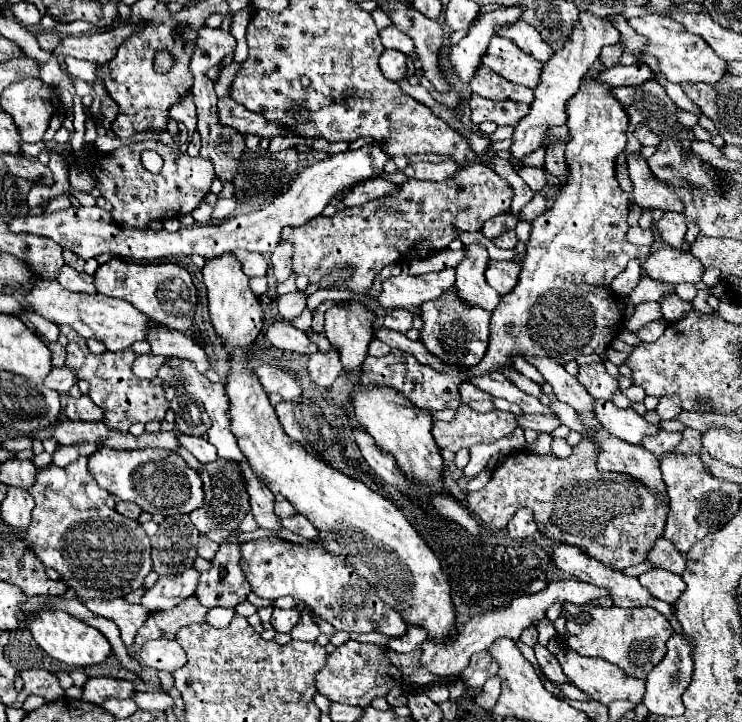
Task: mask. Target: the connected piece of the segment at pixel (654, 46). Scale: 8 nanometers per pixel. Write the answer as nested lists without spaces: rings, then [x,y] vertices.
[[[644,14],[638,18],[630,18],[628,24],[634,28],[636,34],[644,36],[648,42],[642,50],[646,56],[654,56],[658,60],[658,70],[670,80],[670,82],[708,82],[716,84],[726,74],[726,62],[722,58],[716,58],[714,50],[696,34],[688,32],[680,22],[672,20],[670,16],[660,14]]]

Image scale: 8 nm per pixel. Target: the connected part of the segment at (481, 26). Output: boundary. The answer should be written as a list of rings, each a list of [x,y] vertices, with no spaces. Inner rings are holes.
[[[504,6],[494,12],[478,16],[468,34],[456,46],[452,46],[448,54],[454,76],[460,78],[464,84],[470,84],[470,80],[482,66],[482,56],[488,50],[490,38],[496,36],[498,28],[508,28],[516,24],[522,12],[524,12],[522,6]]]

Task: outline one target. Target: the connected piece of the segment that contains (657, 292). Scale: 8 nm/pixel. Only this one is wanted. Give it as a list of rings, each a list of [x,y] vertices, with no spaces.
[[[642,276],[640,278],[640,284],[628,294],[628,300],[630,304],[638,306],[642,302],[650,302],[650,300],[660,300],[666,292],[674,292],[674,286],[672,284],[662,284],[662,282],[656,282],[648,276]]]

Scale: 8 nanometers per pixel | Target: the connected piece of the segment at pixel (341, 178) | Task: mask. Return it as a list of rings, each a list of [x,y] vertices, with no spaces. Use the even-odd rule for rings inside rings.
[[[380,142],[366,144],[358,150],[346,150],[342,154],[334,154],[326,160],[320,160],[308,168],[304,168],[294,184],[278,196],[274,202],[264,206],[262,210],[248,212],[248,214],[236,214],[228,218],[222,224],[208,224],[208,226],[188,226],[180,228],[178,232],[166,232],[164,228],[154,232],[152,228],[124,228],[120,226],[110,212],[92,206],[80,206],[80,208],[66,208],[50,214],[40,214],[40,216],[28,216],[28,218],[14,218],[10,222],[12,232],[30,232],[38,236],[46,236],[60,244],[62,248],[72,250],[80,258],[96,258],[98,254],[114,252],[120,258],[126,260],[138,260],[138,262],[152,262],[152,260],[170,260],[170,258],[180,258],[182,256],[192,256],[200,254],[206,260],[208,258],[218,258],[226,252],[232,252],[236,248],[250,250],[250,252],[274,252],[278,240],[280,240],[280,230],[284,226],[302,226],[304,222],[310,222],[322,210],[334,196],[338,196],[342,190],[348,190],[364,180],[378,178],[384,170],[384,164],[392,156],[384,152]]]

